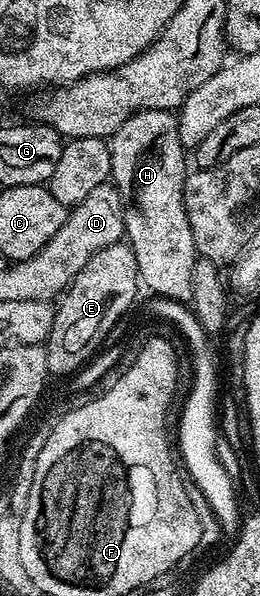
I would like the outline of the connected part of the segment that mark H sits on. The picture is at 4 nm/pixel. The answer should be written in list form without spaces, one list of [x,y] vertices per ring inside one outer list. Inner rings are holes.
[[[142,109],[140,113],[132,113],[123,123],[123,127],[119,127],[119,131],[113,133],[109,141],[111,181],[121,192],[121,199],[124,202],[125,237],[135,255],[140,284],[144,288],[146,285],[151,291],[150,294],[158,298],[189,303],[193,300],[191,279],[199,254],[185,210],[187,150],[179,139],[177,119],[178,114],[167,109]]]

